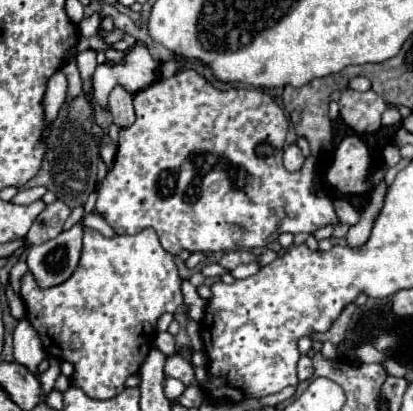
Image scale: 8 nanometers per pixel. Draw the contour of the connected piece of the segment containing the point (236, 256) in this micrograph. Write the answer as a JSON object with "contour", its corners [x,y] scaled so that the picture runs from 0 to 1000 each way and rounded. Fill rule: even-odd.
{"contour":[[[579,606],[579,611],[554,611],[554,616],[545,616],[545,620],[530,630],[530,645],[545,650],[550,659],[564,659],[574,645],[603,640],[603,635],[613,635],[613,630],[622,630],[622,620],[593,611],[593,606]]]}

